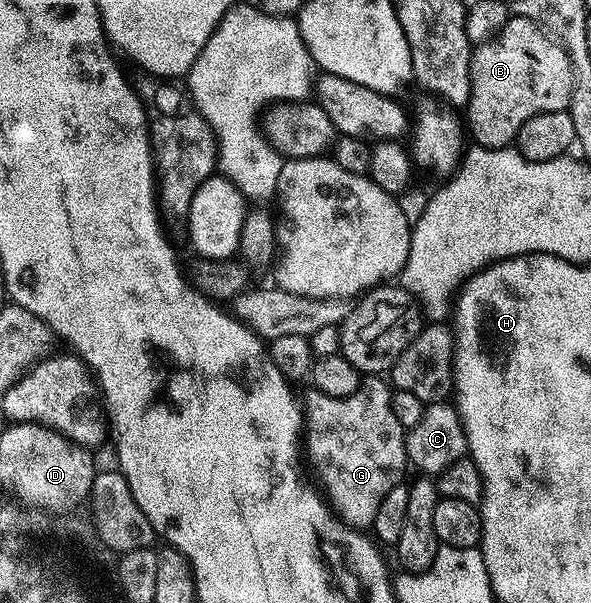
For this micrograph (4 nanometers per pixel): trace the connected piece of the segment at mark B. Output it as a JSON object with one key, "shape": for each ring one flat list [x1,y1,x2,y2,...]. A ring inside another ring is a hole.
{"shape":[[511,16,500,32,487,41,477,42,470,54,470,98,464,106,464,125,469,136,470,133,474,136,473,144,482,145,486,149,513,146,517,142,520,127,524,127,532,115,569,110,573,82,570,60,561,45,535,21]]}

